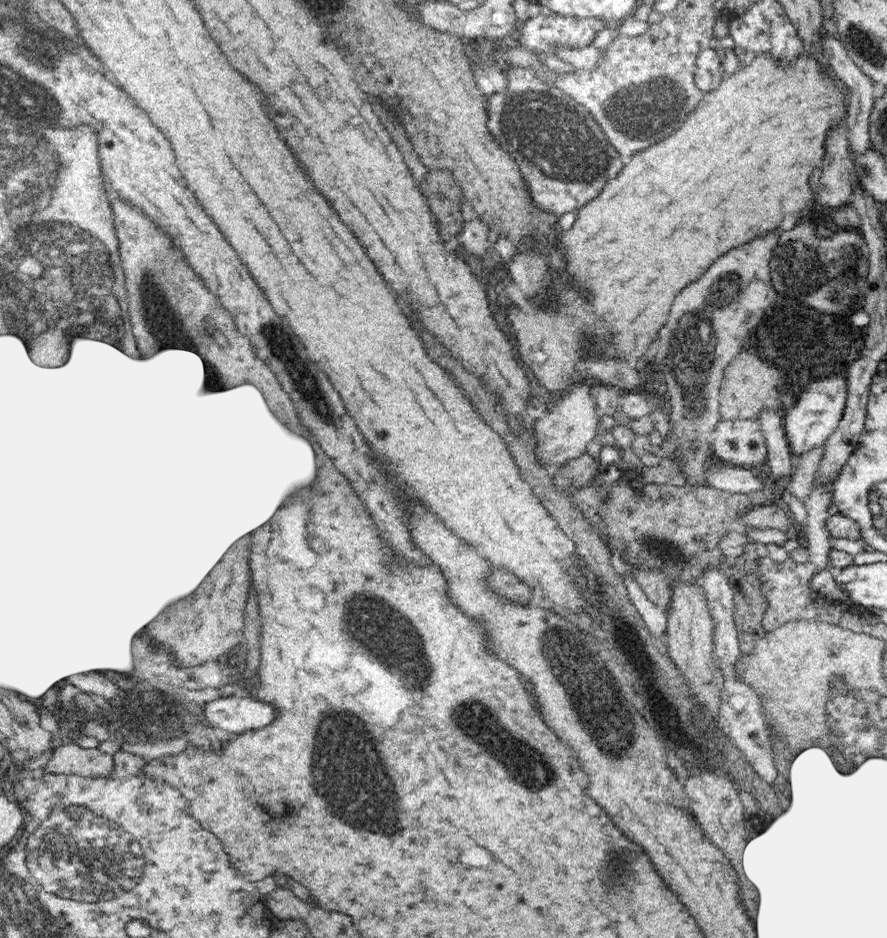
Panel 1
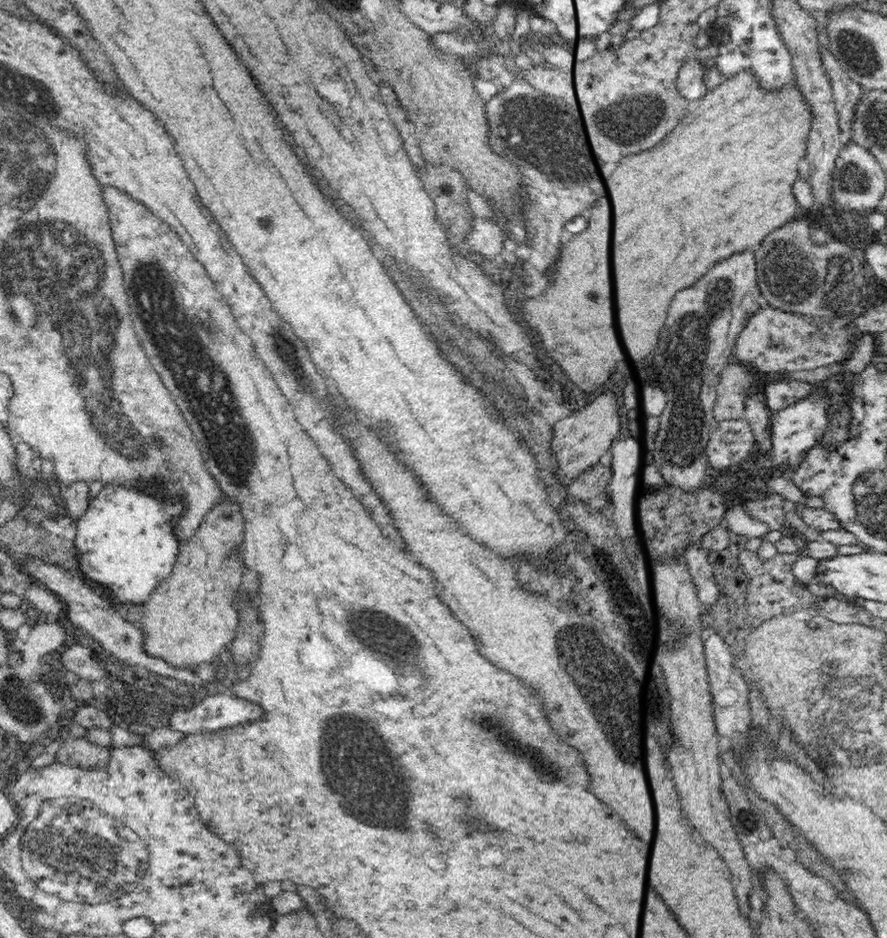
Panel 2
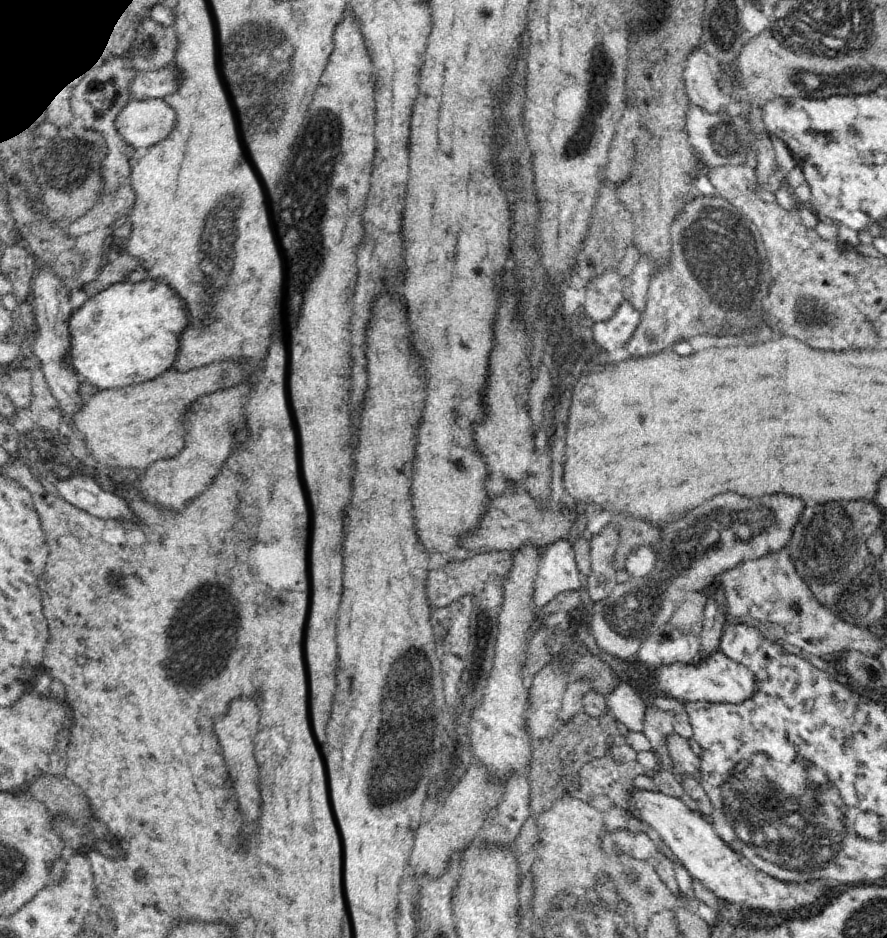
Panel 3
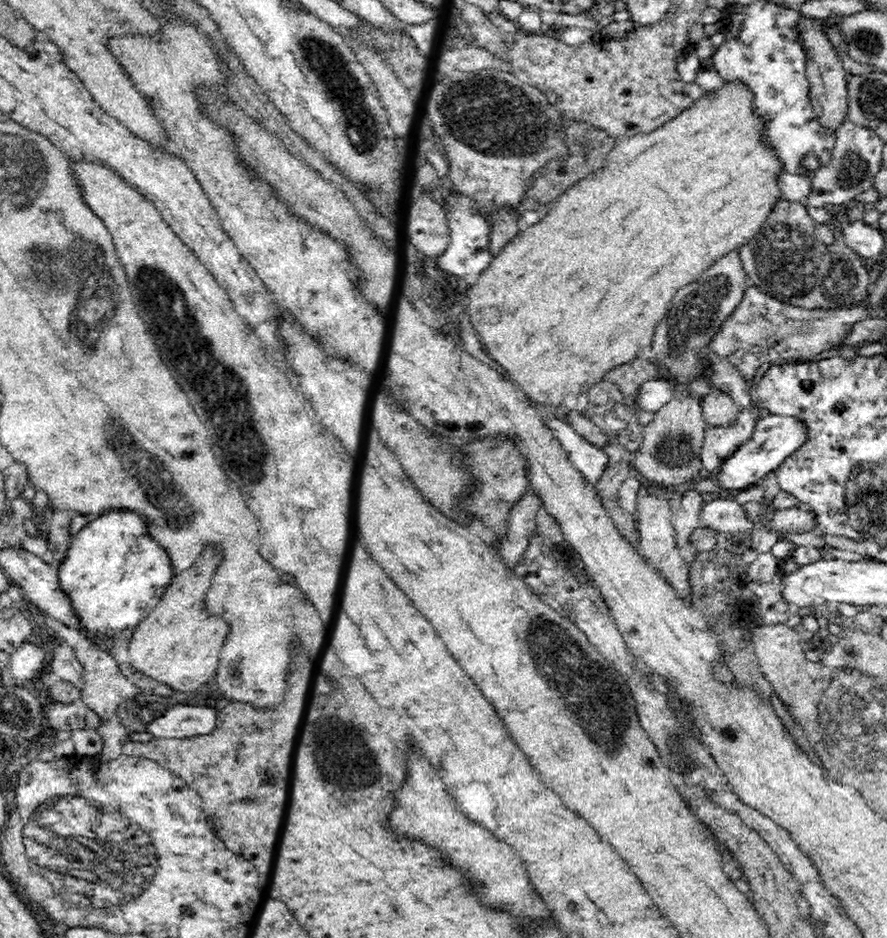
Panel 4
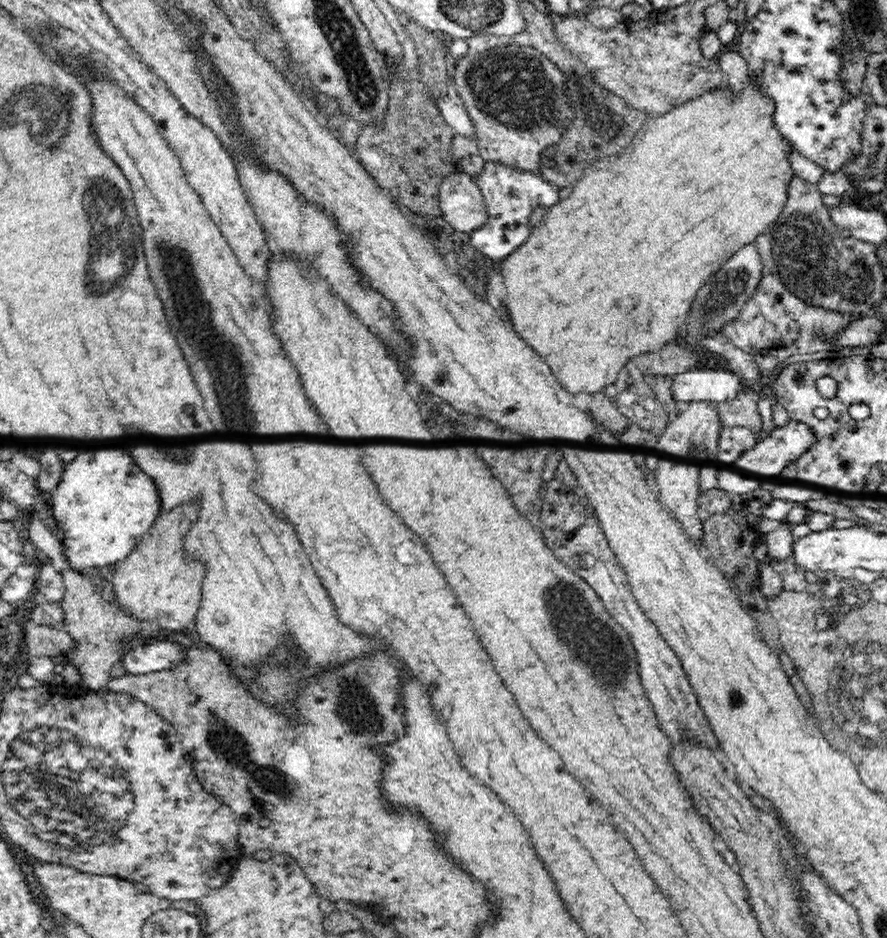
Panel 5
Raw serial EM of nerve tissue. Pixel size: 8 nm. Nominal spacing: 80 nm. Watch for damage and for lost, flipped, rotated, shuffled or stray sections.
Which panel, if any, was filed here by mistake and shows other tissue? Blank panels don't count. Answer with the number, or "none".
none

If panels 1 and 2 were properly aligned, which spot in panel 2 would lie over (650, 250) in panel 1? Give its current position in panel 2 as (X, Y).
(647, 254)

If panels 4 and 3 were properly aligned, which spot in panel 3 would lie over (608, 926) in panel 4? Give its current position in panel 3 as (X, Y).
(287, 926)

